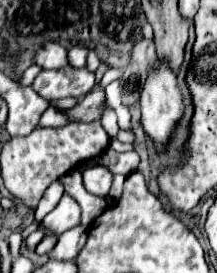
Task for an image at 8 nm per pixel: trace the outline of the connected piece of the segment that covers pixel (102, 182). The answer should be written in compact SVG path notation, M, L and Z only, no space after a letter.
M94 164L94 166L86 166L82 170L82 178L84 178L84 186L90 194L96 194L96 196L102 196L106 198L110 188L112 188L112 172L106 168L106 166L100 166L100 164Z

